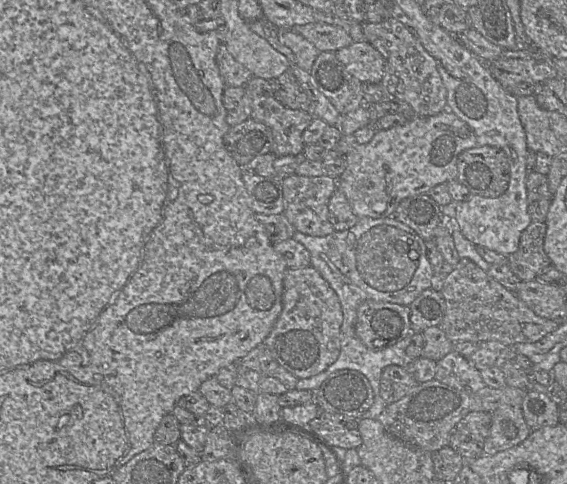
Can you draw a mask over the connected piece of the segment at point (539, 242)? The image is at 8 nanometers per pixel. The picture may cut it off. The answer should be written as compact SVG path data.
M531 222L522 232L518 249L508 255L508 265L521 281L534 280L551 260L544 251L545 222Z

